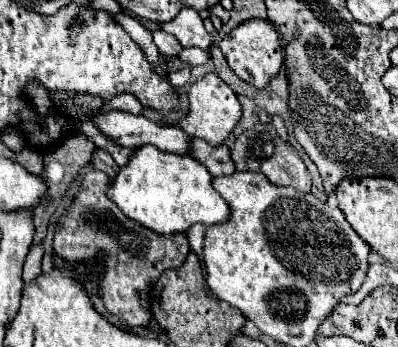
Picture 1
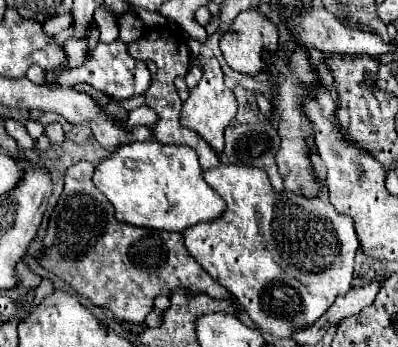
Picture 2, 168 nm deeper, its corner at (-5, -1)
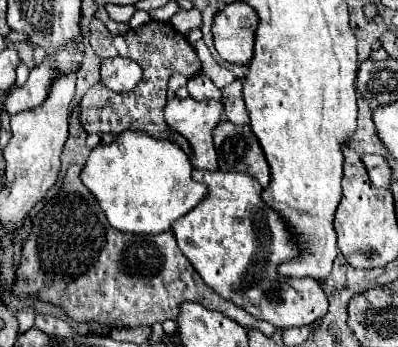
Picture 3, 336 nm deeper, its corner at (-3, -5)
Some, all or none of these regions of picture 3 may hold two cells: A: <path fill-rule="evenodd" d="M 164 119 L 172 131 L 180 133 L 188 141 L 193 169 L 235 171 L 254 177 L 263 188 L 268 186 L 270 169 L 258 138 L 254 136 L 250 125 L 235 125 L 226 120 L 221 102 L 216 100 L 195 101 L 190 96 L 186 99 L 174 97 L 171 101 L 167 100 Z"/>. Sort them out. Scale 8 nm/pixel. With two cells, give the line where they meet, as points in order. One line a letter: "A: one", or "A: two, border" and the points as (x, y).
A: two, border (224, 117), (212, 130), (212, 142), (218, 168)

